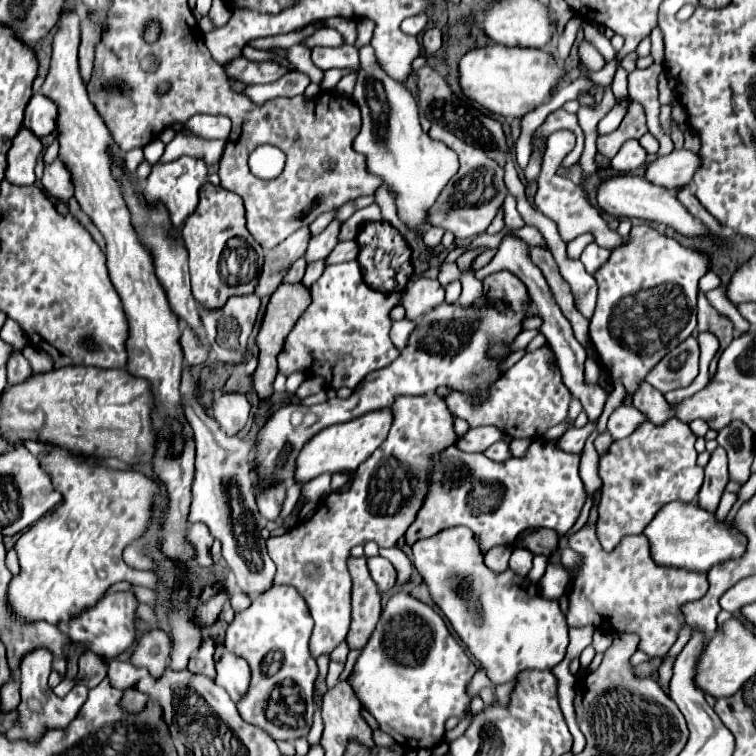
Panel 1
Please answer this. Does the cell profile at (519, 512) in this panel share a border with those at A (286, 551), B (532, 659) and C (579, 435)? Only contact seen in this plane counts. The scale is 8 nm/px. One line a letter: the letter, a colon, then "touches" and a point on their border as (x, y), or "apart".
A: touches (428, 486)
B: touches (450, 527)
C: touches (565, 450)

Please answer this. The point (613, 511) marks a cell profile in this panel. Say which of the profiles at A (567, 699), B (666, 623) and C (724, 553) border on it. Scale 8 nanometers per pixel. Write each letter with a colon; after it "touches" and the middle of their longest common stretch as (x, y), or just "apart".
A: apart
B: touches (617, 544)
C: touches (663, 506)

